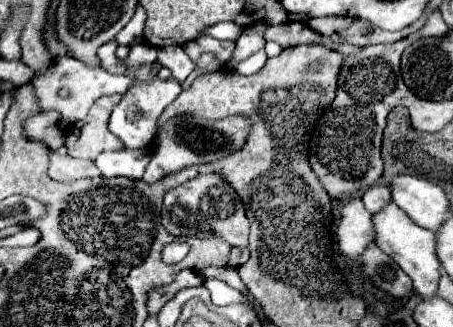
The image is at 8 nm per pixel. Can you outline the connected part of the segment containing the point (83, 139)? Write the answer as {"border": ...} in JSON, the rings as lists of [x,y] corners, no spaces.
{"border":[[[118,94],[98,98],[84,120],[66,129],[65,146],[71,157],[95,160],[102,152],[124,149],[122,142],[106,128],[108,116],[120,98]]]}

